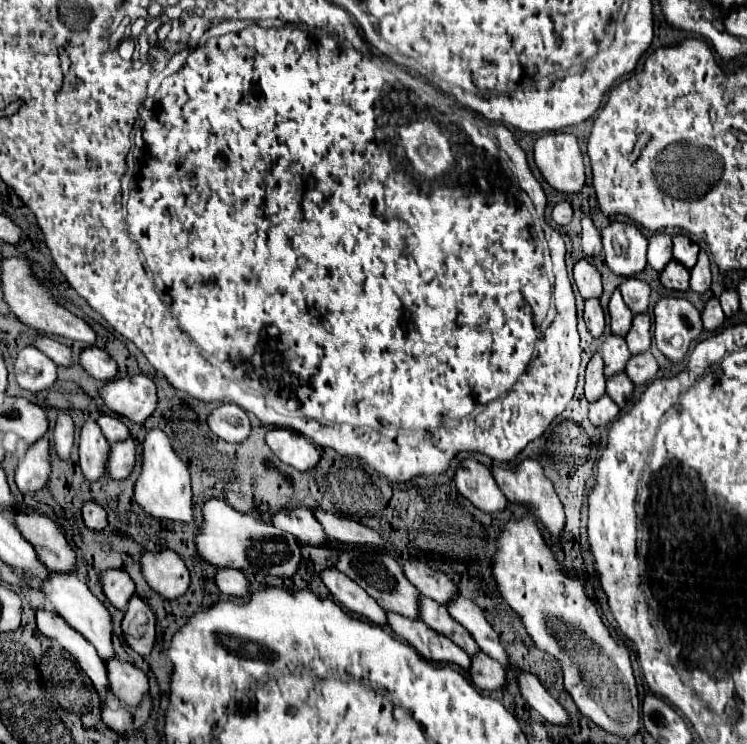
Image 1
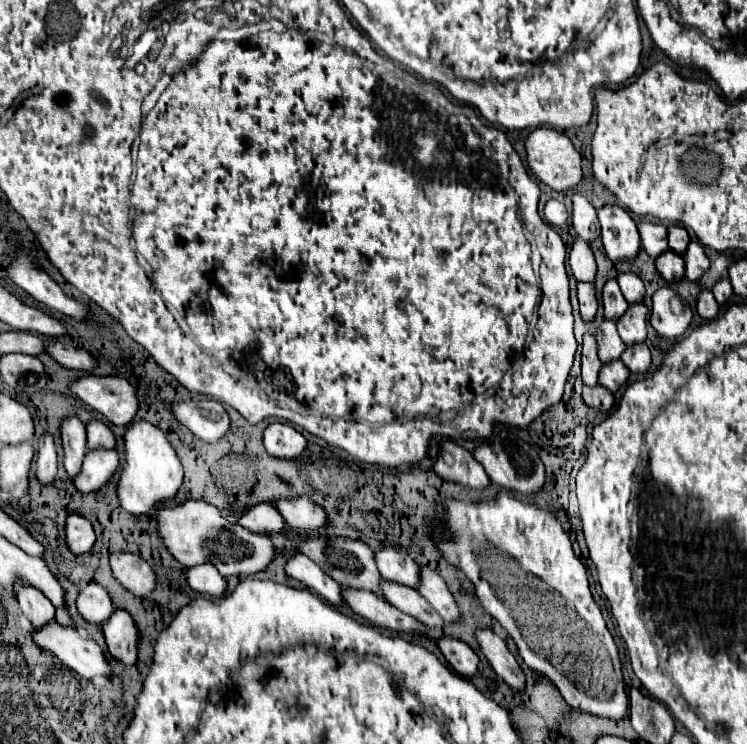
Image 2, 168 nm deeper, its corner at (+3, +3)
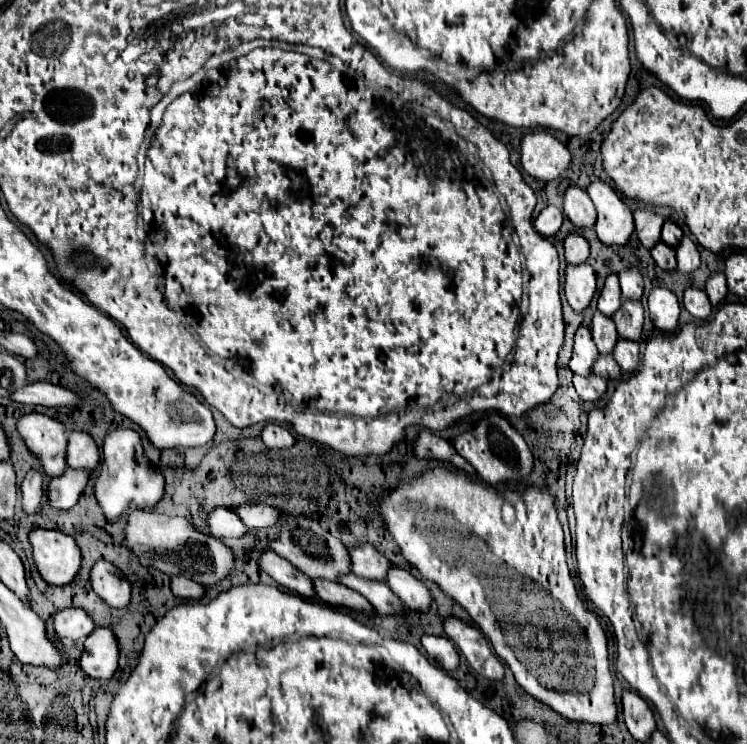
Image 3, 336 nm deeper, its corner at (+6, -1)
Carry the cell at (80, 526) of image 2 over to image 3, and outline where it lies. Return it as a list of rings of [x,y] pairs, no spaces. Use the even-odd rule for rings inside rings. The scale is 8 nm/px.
[[[34,529],[34,531],[30,531],[30,543],[34,547],[36,567],[38,567],[40,575],[44,577],[44,581],[48,581],[50,585],[70,583],[76,577],[76,573],[80,571],[82,551],[72,535],[66,535],[56,529]]]

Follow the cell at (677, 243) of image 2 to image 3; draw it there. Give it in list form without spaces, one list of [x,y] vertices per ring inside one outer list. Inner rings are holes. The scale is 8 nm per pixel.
[[[666,221],[666,223],[664,223],[664,227],[662,227],[662,241],[664,241],[664,243],[668,243],[670,247],[676,247],[676,245],[680,243],[680,237],[684,237],[682,229],[680,229],[678,225],[674,225],[674,223]]]

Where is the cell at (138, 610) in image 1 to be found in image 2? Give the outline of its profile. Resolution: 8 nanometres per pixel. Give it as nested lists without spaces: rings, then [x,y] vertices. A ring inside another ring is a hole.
[[[115,609],[113,615],[103,623],[103,635],[113,659],[125,665],[137,663],[137,643],[141,637],[127,611]]]

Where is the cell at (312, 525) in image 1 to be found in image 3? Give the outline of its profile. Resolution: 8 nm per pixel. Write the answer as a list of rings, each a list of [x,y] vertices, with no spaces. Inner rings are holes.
[[[218,507],[212,517],[208,519],[210,523],[210,531],[216,537],[244,537],[248,527],[244,527],[242,519],[236,515],[236,511],[226,509],[226,507]]]

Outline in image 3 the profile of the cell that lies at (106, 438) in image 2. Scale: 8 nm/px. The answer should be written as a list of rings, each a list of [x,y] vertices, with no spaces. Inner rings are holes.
[[[70,431],[68,433],[68,449],[66,463],[72,469],[96,469],[100,463],[100,449],[94,437],[86,431]]]

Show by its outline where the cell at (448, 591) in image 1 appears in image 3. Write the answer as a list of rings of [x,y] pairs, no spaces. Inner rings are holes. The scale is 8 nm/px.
[[[370,543],[350,549],[350,559],[352,559],[352,571],[358,577],[384,581],[384,575],[388,575],[390,561],[382,553],[378,553]]]

